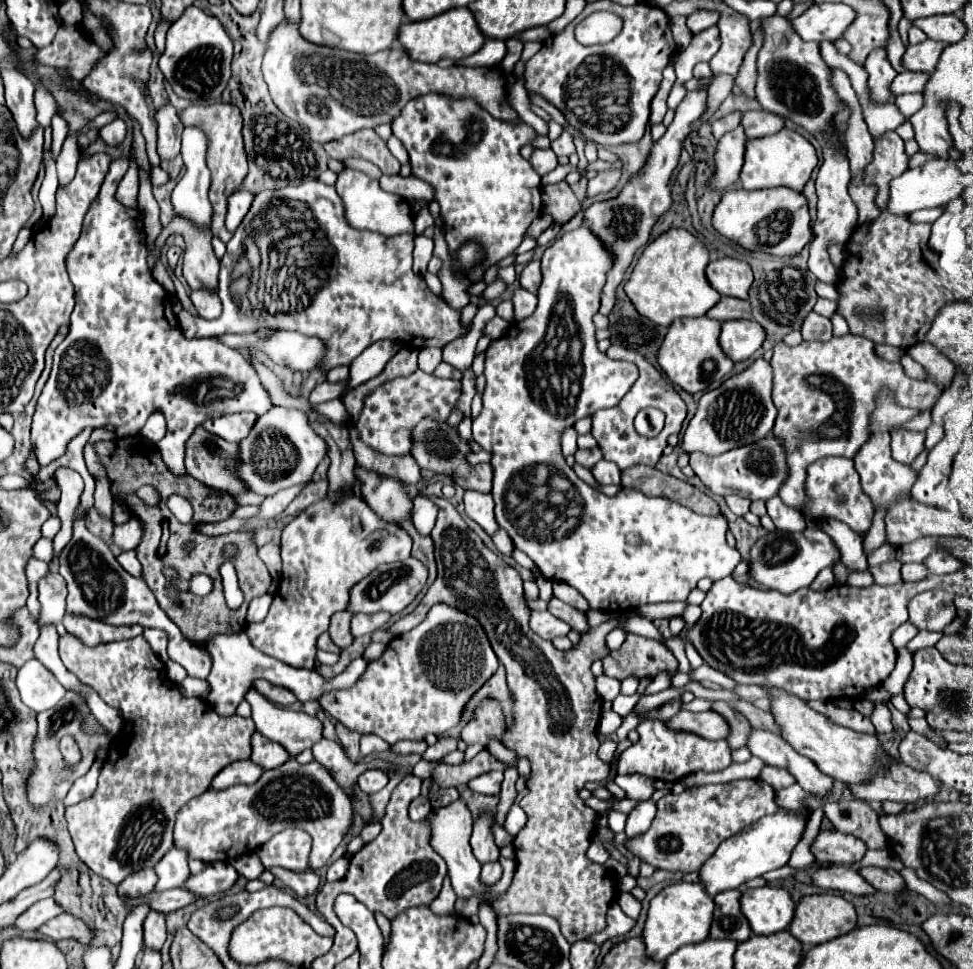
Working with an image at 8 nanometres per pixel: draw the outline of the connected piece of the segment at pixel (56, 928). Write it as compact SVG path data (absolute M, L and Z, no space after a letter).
M61 913L49 920L46 924L47 927L39 927L37 933L43 939L69 939L75 937L81 943L89 943L91 941L91 931L75 917L69 917L67 913Z

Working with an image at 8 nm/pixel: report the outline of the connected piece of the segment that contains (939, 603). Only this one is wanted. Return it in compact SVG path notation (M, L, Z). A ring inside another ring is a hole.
M933 589L919 593L911 603L909 603L909 621L917 629L927 629L927 631L943 631L955 617L957 609L953 603L953 593L943 591L943 589Z

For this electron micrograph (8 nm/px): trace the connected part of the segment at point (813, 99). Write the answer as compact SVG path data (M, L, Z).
M773 15L767 17L761 25L765 29L765 43L757 55L759 77L755 85L755 95L761 107L779 117L791 119L811 135L827 133L843 137L835 125L835 113L839 113L839 109L845 105L831 85L831 69L819 53L819 43L805 43L801 37L797 37L785 17Z

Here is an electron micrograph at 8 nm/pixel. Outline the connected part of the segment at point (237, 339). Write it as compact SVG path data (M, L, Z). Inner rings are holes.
M277 331L267 341L259 341L255 335L227 335L219 337L227 347L243 347L243 349L259 349L269 355L277 365L288 367L293 373L310 372L319 367L323 361L325 345L317 337L307 337L295 331Z

